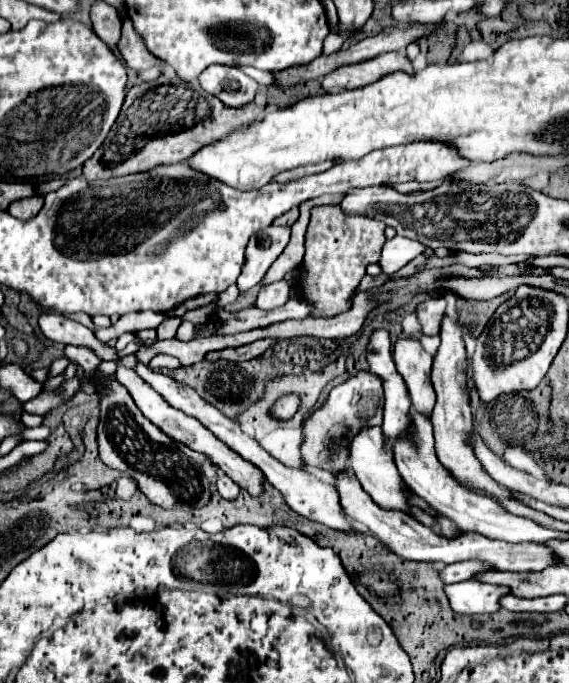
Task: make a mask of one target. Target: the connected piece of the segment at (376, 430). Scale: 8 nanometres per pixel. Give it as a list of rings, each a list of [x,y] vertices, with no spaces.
[[[363,427],[359,433],[355,435],[349,435],[347,437],[349,441],[349,465],[353,467],[361,487],[365,489],[365,493],[377,501],[377,505],[385,507],[385,509],[401,509],[413,517],[417,517],[423,525],[427,527],[439,527],[439,533],[443,533],[445,537],[451,537],[451,535],[457,535],[459,529],[453,529],[453,523],[447,519],[447,517],[431,517],[427,513],[421,513],[419,509],[409,509],[407,503],[405,503],[405,491],[403,491],[403,481],[401,481],[401,475],[397,473],[397,467],[395,467],[395,461],[393,461],[393,449],[391,449],[391,443],[383,443],[383,431],[381,427]]]

